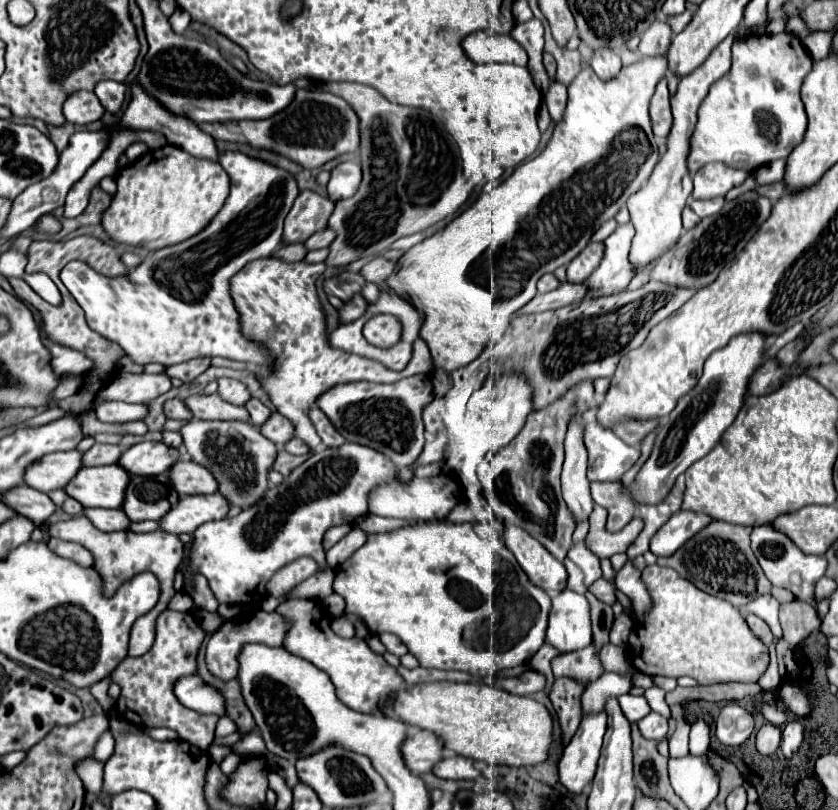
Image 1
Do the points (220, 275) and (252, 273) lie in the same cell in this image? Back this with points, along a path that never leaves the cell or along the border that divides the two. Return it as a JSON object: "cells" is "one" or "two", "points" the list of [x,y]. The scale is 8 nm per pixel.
{"cells":"two","points":[[242,329],[240,314],[230,293],[231,278],[247,264],[263,258],[278,258],[286,263],[303,261]]}

